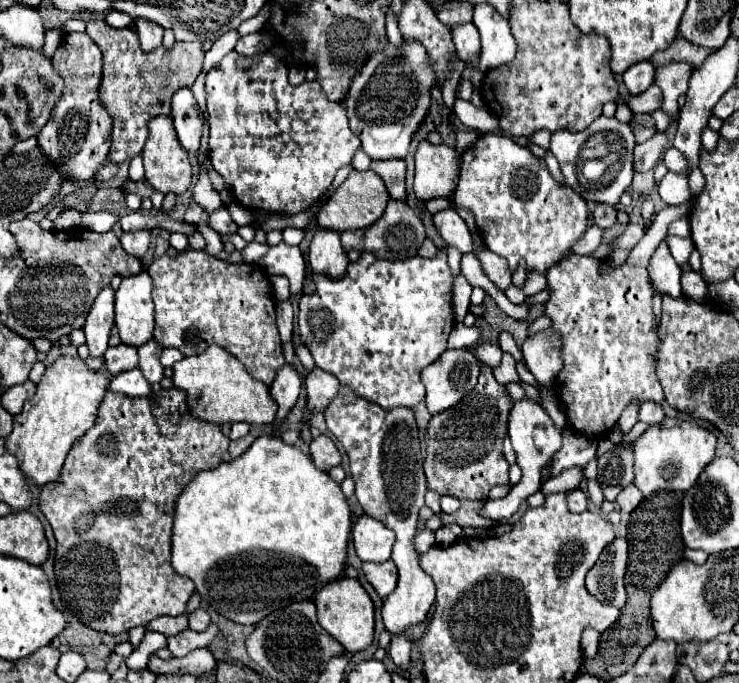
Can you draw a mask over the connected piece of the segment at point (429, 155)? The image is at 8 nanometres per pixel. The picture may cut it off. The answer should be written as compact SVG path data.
M420 140L416 148L416 176L414 194L426 202L430 198L448 198L456 190L460 176L460 154L446 144L432 144Z

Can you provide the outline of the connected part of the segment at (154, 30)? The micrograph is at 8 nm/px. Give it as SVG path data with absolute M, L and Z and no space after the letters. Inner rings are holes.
M134 20L136 24L136 34L140 38L140 46L144 52L152 52L156 50L158 46L162 46L162 34L164 30L160 26L156 26L154 22L148 22L148 20Z

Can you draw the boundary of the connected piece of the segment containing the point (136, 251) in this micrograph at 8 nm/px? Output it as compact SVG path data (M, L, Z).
M144 228L144 230L136 230L136 232L124 232L120 242L128 254L142 258L150 246L150 236L152 236L152 230Z

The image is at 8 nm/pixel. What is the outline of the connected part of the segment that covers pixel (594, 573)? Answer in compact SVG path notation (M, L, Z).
M614 538L614 542L604 548L598 562L588 572L586 590L596 600L622 608L626 602L624 590L626 564L628 564L628 540Z

